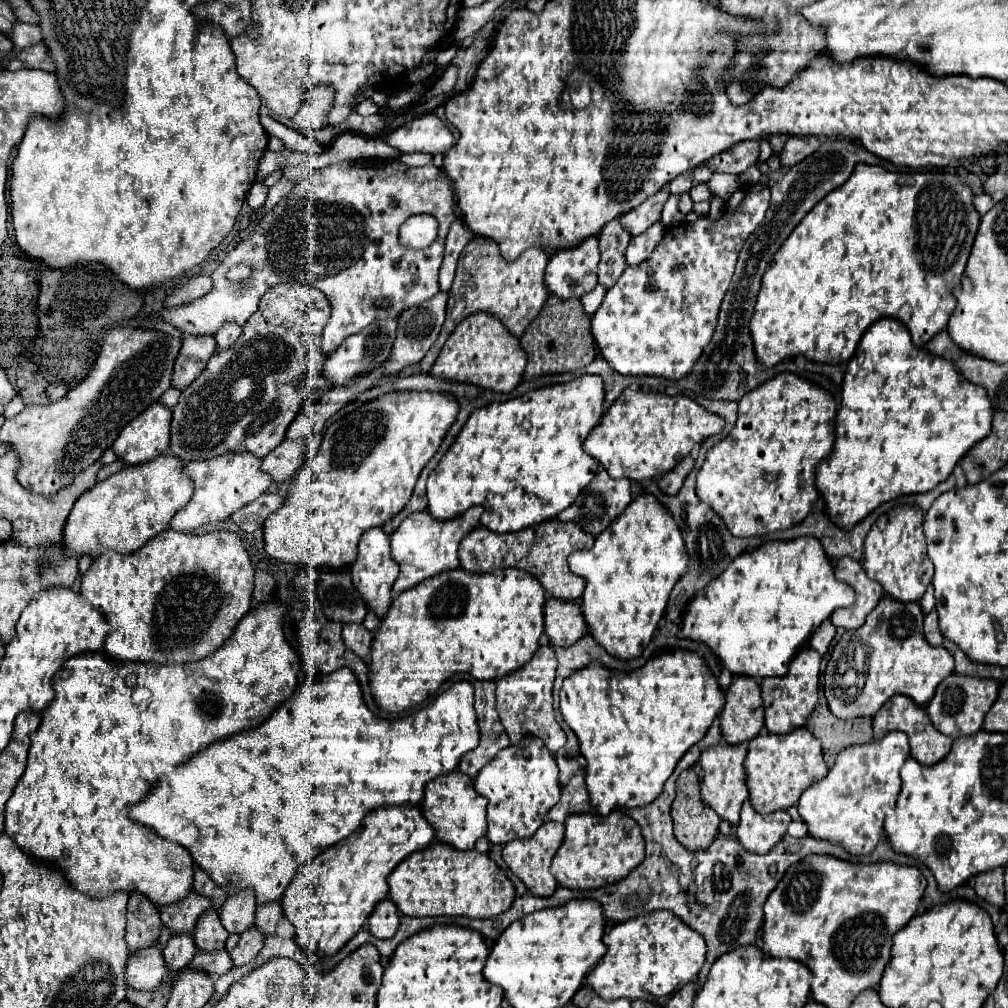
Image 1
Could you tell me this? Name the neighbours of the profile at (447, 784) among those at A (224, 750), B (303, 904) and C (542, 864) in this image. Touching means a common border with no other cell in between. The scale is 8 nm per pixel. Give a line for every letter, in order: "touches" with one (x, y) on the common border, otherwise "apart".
A: touches (433, 779)
B: touches (428, 821)
C: apart

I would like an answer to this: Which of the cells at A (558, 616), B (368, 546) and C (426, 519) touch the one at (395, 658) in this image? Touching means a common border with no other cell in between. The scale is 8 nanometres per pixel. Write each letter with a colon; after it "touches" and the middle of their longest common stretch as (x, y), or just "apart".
A: touches (543, 614)
B: touches (388, 608)
C: touches (425, 579)

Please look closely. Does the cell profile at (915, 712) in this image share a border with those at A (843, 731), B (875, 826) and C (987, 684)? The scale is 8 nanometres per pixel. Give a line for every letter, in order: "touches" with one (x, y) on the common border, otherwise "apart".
A: touches (872, 728)
B: touches (900, 731)
C: touches (934, 725)

